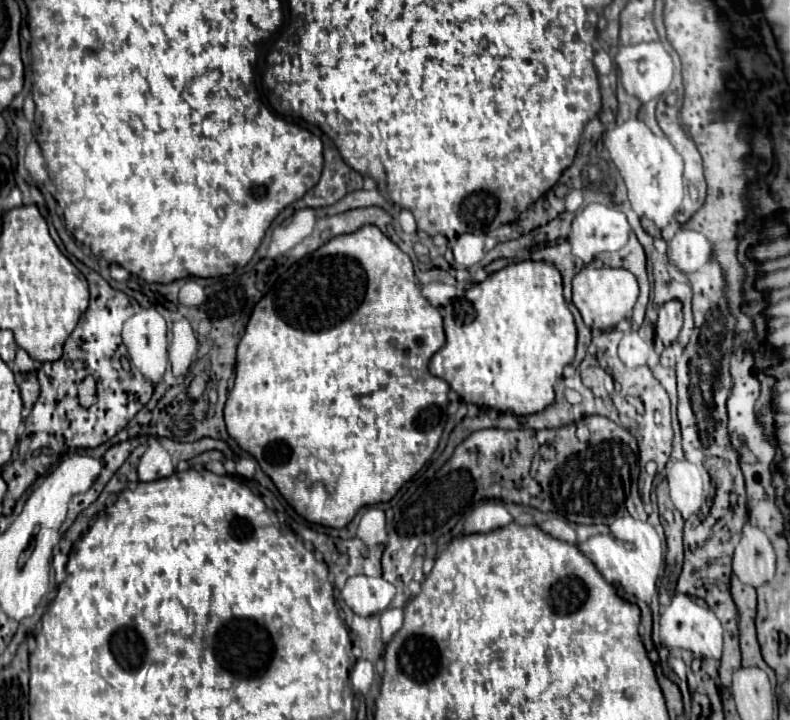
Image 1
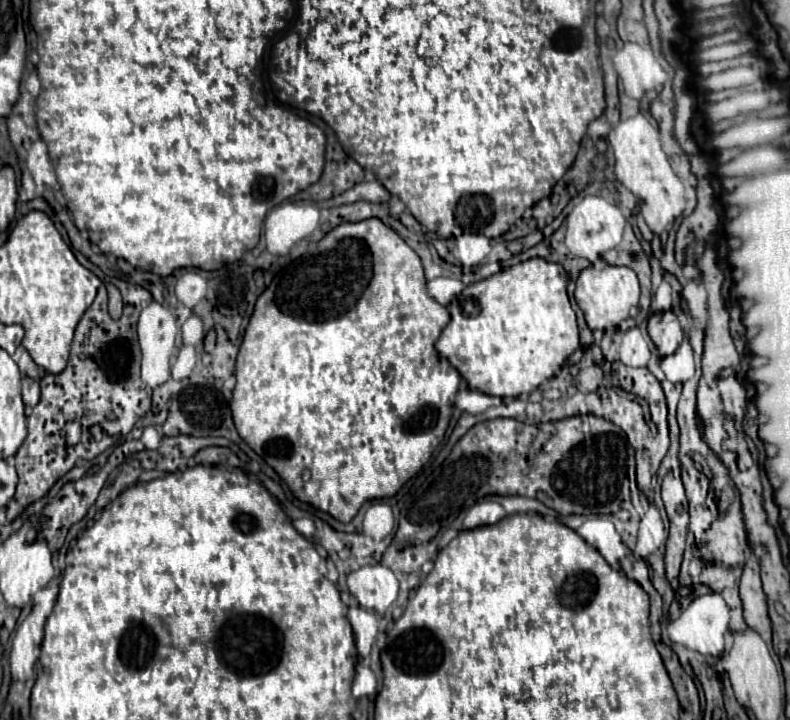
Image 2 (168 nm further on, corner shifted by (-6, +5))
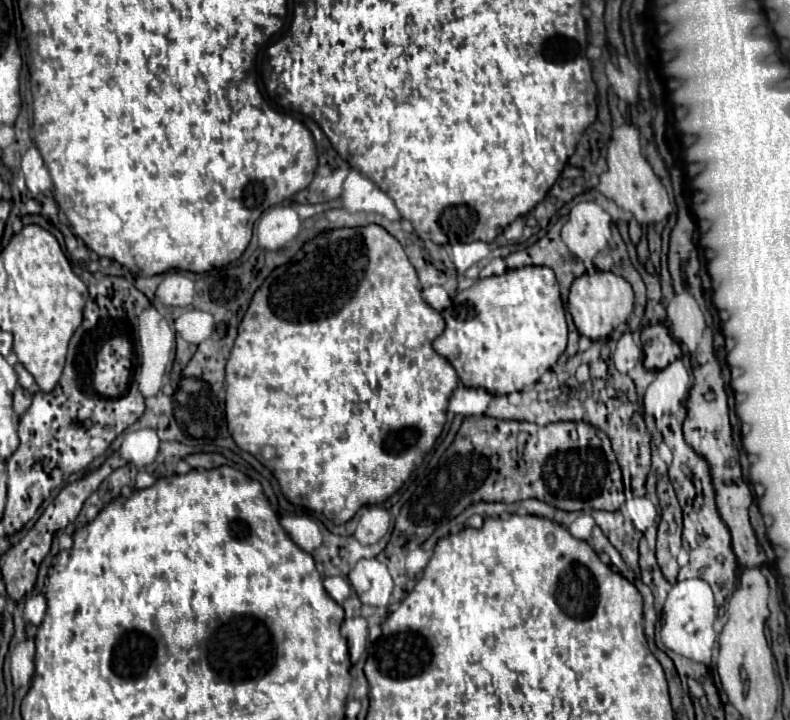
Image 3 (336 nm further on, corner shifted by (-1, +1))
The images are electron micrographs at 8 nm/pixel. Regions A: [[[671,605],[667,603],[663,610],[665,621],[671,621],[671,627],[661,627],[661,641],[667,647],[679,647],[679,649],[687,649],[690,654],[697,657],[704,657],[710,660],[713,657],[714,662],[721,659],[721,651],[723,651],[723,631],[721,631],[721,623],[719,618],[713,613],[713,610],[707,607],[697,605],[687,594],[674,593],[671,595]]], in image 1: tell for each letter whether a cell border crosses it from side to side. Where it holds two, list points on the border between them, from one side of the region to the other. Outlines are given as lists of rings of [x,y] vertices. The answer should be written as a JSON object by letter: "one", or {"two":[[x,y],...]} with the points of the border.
{"A":"one"}

